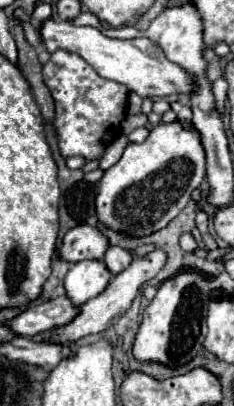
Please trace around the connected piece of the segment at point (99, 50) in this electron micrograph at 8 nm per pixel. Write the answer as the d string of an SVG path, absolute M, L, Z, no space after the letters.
M44 20L40 26L40 36L48 52L66 50L82 56L102 78L120 82L128 86L138 96L170 96L170 94L190 94L194 88L194 78L188 76L178 64L170 62L160 46L150 38L134 40L114 40L106 38L100 30L90 26L74 26L66 20Z

